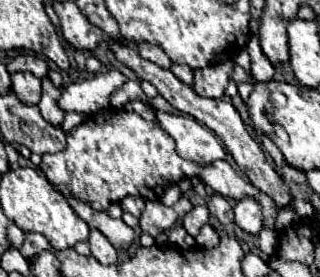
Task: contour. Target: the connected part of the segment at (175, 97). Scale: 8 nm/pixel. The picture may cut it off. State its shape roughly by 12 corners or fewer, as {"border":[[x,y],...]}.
{"border":[[123,41],[107,45],[175,109],[215,131],[237,167],[277,207],[287,183],[229,101],[199,97]]}

